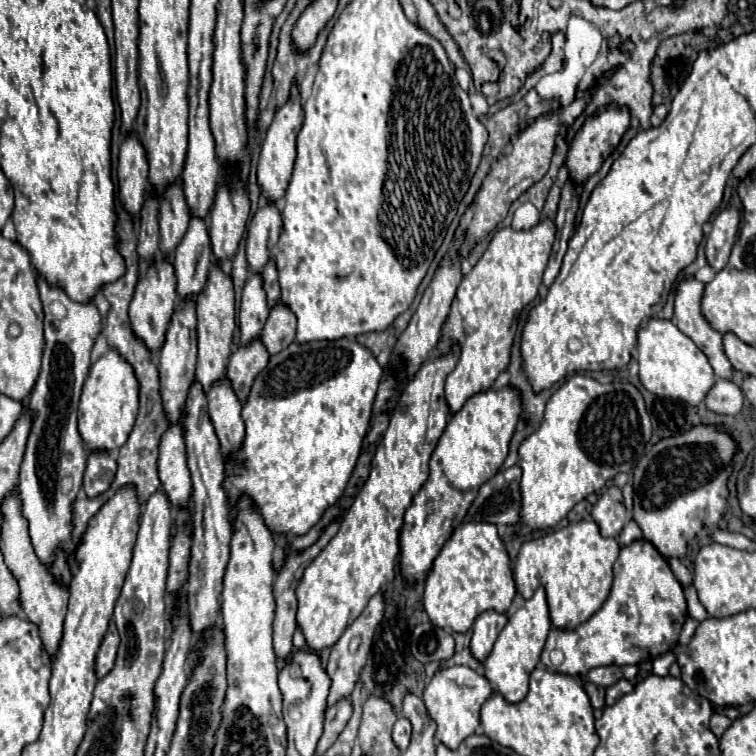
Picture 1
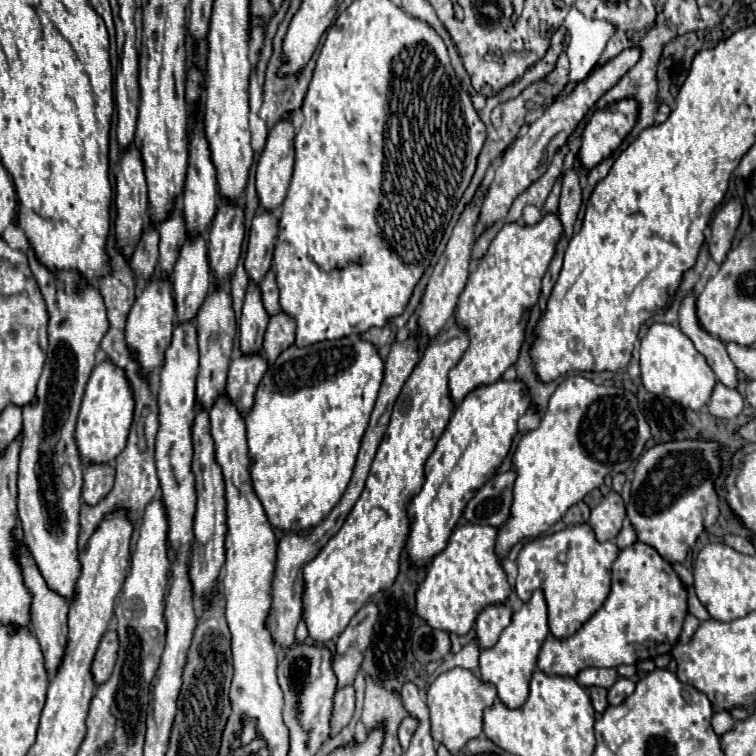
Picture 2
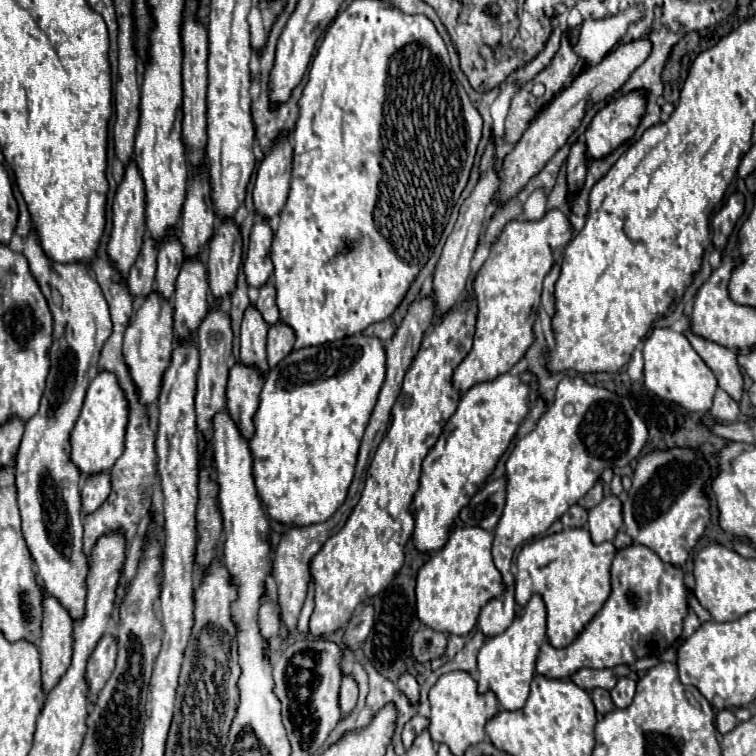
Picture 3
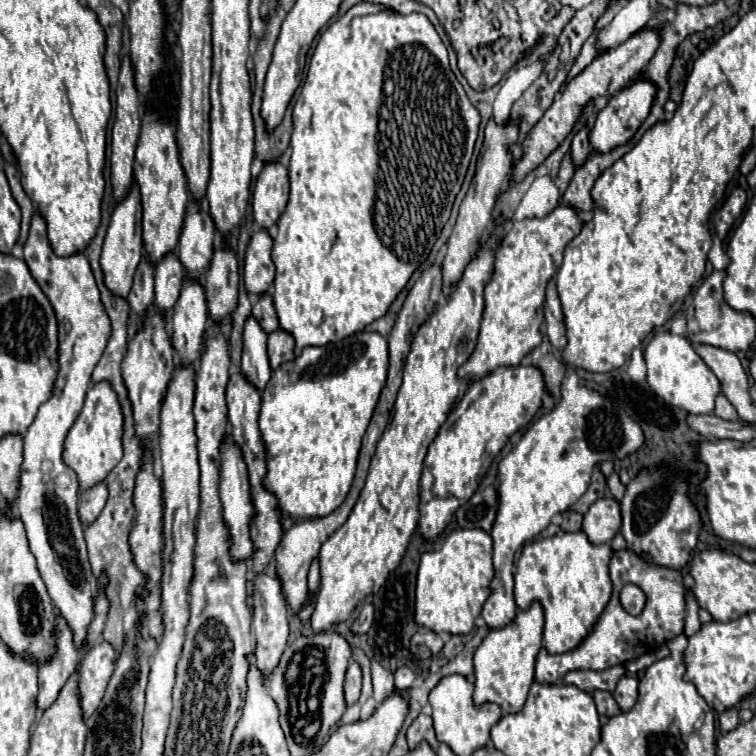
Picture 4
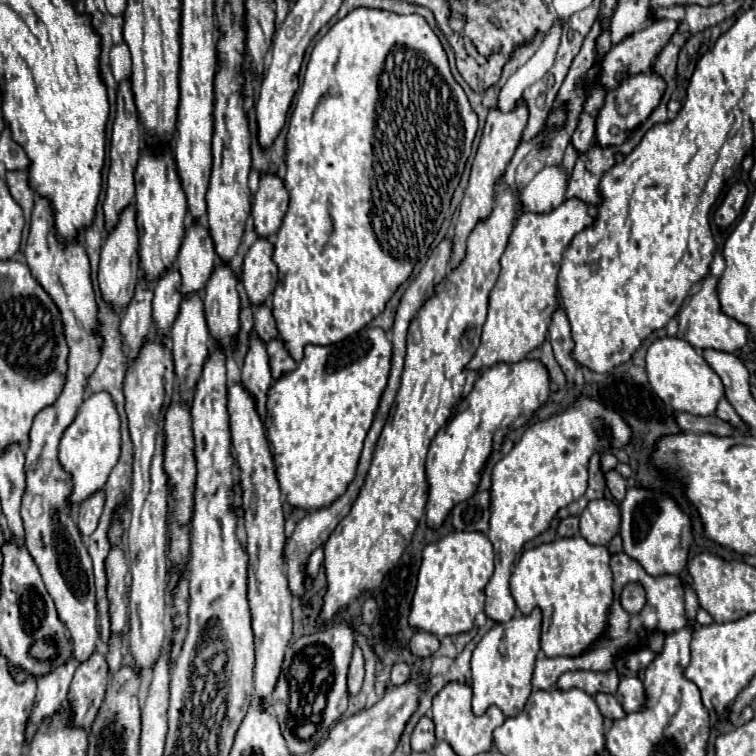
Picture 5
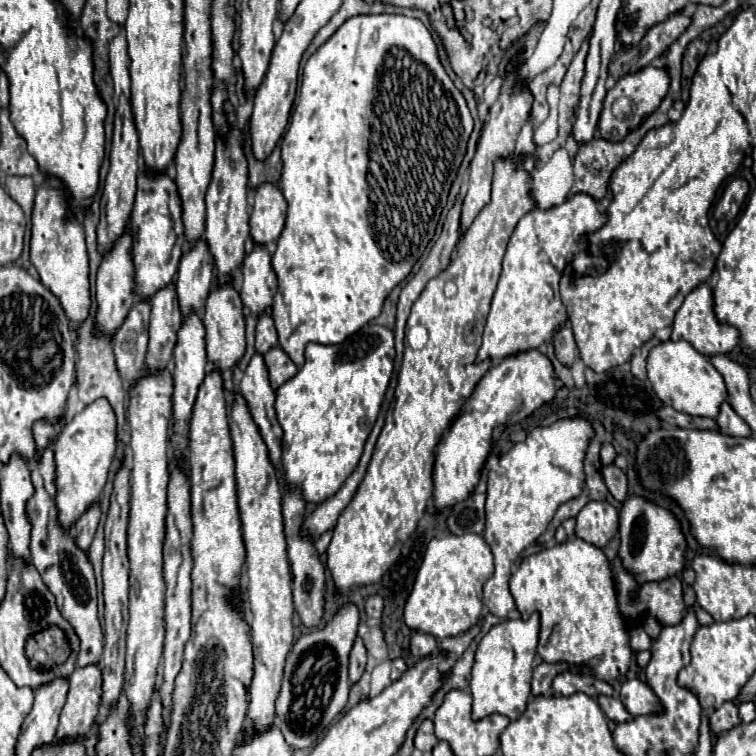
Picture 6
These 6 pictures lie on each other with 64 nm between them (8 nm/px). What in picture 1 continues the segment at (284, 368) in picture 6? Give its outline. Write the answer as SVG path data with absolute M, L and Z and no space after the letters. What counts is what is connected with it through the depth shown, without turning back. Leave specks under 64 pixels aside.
M278 302L270 310L270 318L260 334L260 340L268 348L268 354L274 356L276 352L288 348L288 344L294 342L294 336L296 336L296 316L292 316L292 312L282 302Z

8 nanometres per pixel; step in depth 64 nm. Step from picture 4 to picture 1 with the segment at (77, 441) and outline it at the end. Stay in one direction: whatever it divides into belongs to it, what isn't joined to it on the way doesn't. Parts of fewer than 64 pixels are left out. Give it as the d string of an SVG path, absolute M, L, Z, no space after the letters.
M108 350L98 362L92 364L88 378L82 388L82 400L78 410L78 432L86 450L100 452L114 452L122 448L132 432L134 420L138 414L138 382L134 376L132 366L116 352Z

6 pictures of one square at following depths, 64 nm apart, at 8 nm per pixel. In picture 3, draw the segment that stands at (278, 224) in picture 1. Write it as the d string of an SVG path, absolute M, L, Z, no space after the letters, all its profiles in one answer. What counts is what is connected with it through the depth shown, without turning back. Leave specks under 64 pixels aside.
M258 220L250 234L250 244L244 260L244 274L248 286L262 288L272 278L272 260L270 260L270 244L272 244L272 228L268 220Z

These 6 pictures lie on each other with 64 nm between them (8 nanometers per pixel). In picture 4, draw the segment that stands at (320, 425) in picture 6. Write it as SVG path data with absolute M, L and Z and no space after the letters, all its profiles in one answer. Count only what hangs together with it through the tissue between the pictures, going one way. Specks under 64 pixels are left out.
M366 330L334 344L308 346L296 360L286 362L272 372L272 378L262 392L260 432L268 458L264 486L278 496L282 512L288 512L292 518L314 518L326 516L342 504L354 480L362 436L384 388L386 374L388 342L382 334Z

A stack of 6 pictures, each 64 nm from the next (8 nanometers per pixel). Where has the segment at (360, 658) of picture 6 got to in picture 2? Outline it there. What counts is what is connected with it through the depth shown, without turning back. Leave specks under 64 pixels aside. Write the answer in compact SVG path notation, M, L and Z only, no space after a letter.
M344 686L338 688L336 696L334 696L334 714L332 714L332 734L338 734L350 720L354 714L354 702L356 702L356 694L354 694L354 686Z

